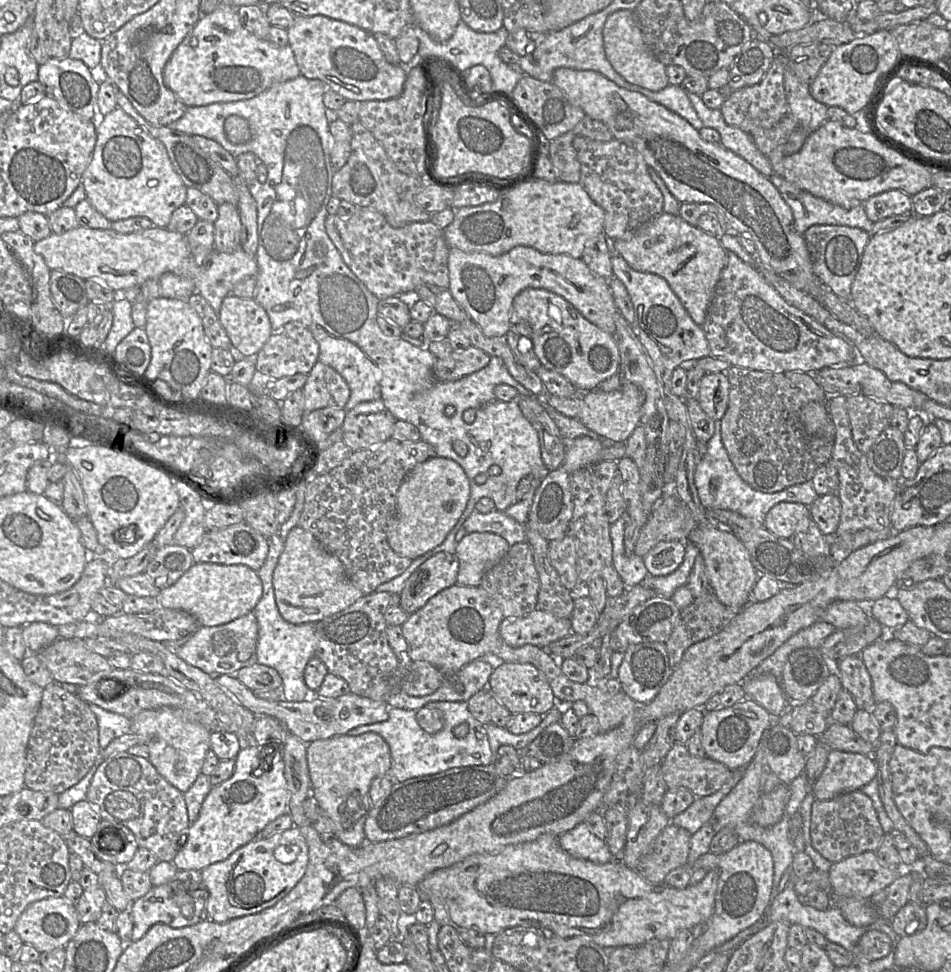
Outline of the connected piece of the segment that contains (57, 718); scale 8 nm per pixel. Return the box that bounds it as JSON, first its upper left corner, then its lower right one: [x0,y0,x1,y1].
[25,683,100,795]

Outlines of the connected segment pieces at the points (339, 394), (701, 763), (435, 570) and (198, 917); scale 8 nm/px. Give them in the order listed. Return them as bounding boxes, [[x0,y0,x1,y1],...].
[[302,361,350,413],[661,742,733,797],[392,554,458,614],[129,870,209,941]]

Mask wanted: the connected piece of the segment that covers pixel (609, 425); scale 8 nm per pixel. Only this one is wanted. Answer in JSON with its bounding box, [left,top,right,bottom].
[578,383,643,443]

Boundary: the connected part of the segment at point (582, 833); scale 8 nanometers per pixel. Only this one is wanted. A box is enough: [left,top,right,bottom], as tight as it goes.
[558,822,613,864]

